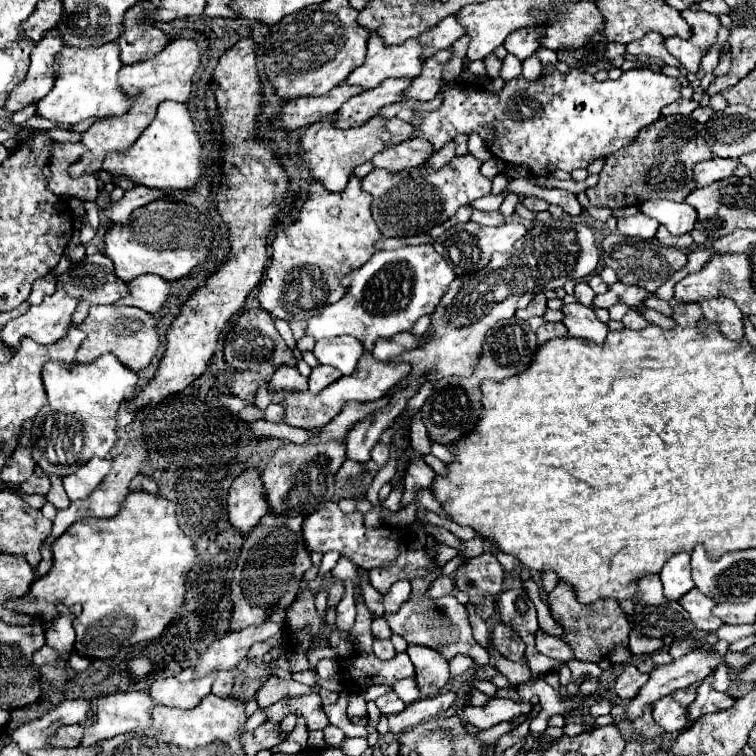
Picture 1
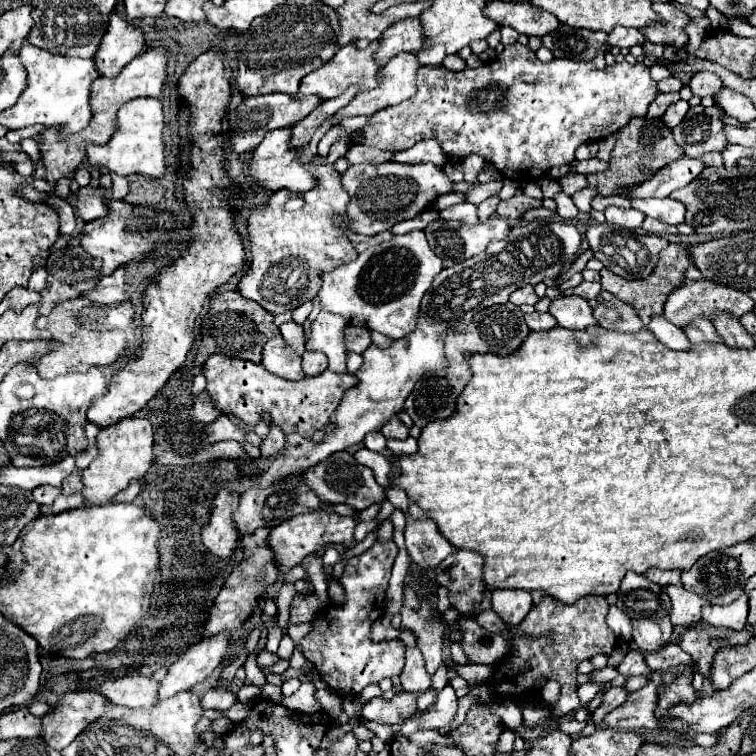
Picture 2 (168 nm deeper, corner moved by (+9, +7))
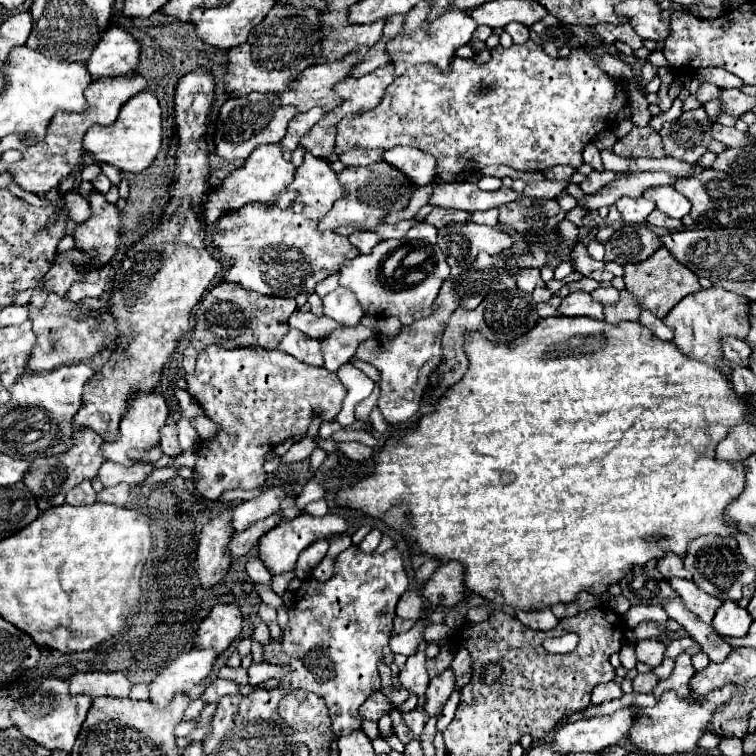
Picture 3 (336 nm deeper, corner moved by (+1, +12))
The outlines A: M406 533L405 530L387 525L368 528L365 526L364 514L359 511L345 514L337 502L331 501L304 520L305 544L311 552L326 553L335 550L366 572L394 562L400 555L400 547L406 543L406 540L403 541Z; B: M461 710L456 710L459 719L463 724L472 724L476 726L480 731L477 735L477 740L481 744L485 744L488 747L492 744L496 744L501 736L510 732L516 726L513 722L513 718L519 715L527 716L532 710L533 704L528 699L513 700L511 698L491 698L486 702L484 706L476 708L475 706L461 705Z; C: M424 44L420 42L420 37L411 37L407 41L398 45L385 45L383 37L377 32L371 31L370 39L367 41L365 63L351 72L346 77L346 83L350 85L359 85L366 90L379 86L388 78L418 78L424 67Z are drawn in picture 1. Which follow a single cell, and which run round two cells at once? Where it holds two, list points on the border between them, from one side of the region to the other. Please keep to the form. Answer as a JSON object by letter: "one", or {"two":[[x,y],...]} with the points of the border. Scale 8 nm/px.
{"A":"one","B":{"two":[[512,721],[507,719],[480,730]]},"C":"one"}

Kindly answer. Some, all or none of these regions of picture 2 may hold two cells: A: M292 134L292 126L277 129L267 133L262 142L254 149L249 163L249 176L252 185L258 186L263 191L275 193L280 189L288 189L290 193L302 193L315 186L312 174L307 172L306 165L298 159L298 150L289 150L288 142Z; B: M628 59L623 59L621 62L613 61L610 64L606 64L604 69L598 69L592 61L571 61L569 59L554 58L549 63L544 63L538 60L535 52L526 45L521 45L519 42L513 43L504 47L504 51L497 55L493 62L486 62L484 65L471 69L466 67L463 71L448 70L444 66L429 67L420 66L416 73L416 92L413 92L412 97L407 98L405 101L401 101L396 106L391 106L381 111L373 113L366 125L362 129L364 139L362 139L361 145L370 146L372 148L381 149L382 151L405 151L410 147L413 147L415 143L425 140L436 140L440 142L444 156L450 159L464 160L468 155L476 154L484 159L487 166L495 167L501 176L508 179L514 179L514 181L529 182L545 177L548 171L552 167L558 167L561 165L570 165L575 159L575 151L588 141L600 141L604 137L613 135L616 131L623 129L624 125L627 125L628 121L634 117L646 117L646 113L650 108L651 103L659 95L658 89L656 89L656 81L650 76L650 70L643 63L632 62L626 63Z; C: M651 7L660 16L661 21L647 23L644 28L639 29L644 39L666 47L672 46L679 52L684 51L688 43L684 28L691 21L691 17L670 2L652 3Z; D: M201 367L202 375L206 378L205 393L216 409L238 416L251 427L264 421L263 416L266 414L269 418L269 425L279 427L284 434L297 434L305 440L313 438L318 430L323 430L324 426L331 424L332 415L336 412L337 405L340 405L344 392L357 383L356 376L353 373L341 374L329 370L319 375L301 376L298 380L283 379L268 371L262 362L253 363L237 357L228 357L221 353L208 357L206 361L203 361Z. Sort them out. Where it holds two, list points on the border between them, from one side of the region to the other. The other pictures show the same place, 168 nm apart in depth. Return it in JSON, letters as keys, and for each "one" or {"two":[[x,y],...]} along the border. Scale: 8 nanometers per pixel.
{"A":"one","B":"one","C":"one","D":"one"}

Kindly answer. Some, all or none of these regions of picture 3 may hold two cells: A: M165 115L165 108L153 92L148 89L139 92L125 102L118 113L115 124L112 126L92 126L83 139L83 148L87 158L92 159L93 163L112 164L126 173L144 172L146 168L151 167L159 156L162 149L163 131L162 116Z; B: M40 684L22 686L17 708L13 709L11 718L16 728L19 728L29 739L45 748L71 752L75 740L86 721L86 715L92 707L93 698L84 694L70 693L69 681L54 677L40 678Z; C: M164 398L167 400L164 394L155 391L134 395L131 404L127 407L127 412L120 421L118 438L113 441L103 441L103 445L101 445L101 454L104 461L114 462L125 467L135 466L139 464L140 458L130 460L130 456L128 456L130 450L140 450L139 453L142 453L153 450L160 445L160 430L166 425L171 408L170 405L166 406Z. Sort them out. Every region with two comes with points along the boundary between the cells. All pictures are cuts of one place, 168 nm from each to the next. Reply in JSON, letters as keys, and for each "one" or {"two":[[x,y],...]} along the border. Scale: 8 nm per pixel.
{"A":"one","B":"one","C":"one"}

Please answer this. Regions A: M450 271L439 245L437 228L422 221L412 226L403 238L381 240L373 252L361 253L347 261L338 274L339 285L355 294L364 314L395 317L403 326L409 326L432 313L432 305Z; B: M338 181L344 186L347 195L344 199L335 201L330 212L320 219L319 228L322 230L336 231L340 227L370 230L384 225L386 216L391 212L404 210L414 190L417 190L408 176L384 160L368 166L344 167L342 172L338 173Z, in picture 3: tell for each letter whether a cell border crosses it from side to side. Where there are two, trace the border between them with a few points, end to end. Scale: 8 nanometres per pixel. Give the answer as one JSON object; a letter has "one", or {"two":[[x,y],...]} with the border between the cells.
{"A":"one","B":"one"}

